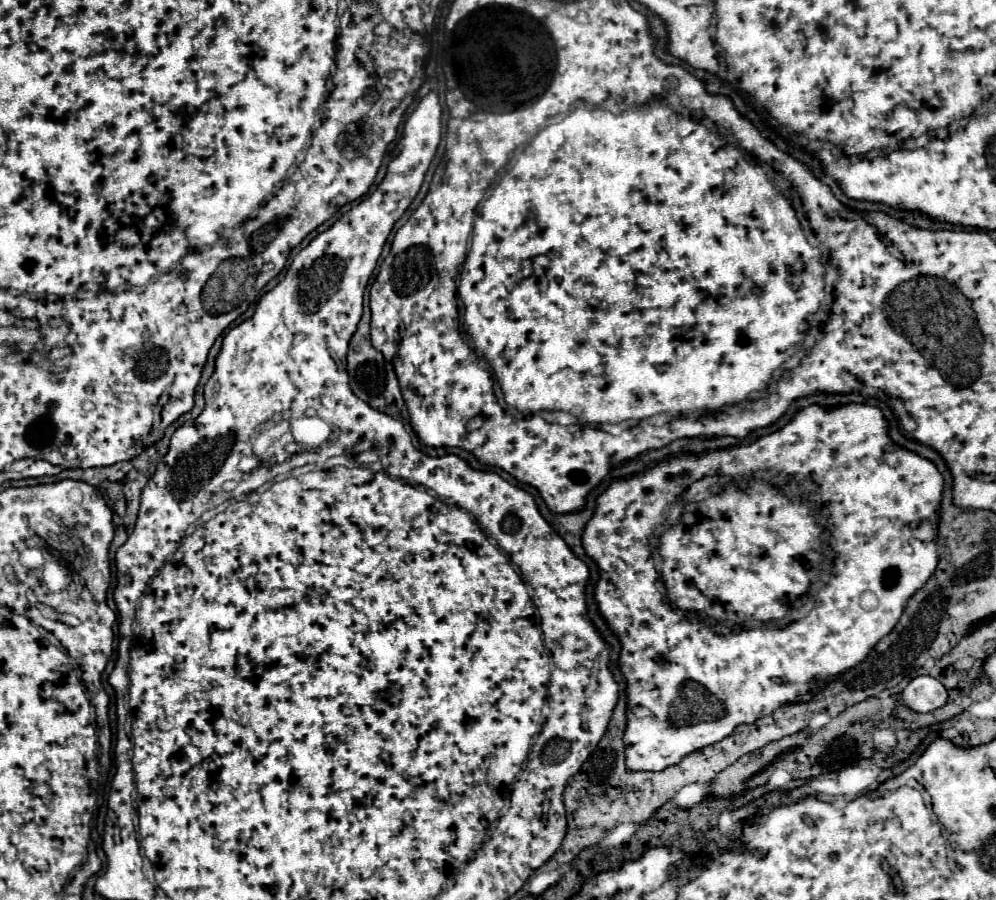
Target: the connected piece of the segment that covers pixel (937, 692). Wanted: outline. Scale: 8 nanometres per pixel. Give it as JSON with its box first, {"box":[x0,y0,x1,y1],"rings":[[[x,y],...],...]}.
{"box":[902,677,948,713],"rings":[[[914,677],[902,691],[904,705],[918,713],[930,713],[940,709],[948,701],[948,693],[940,681],[934,677]]]}

